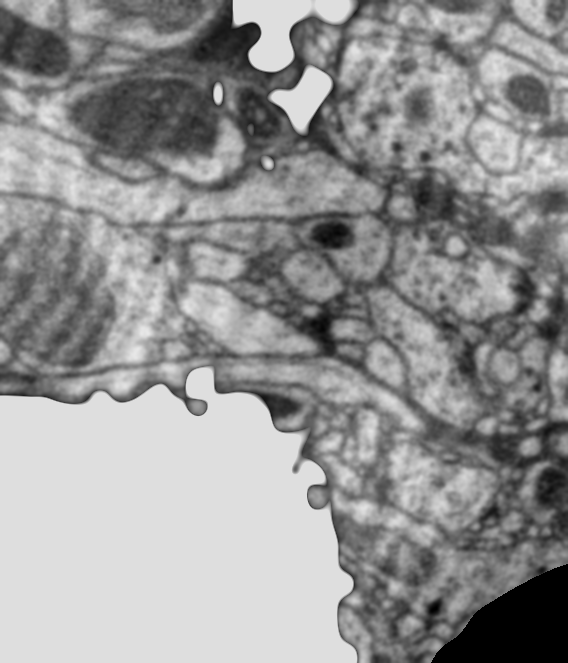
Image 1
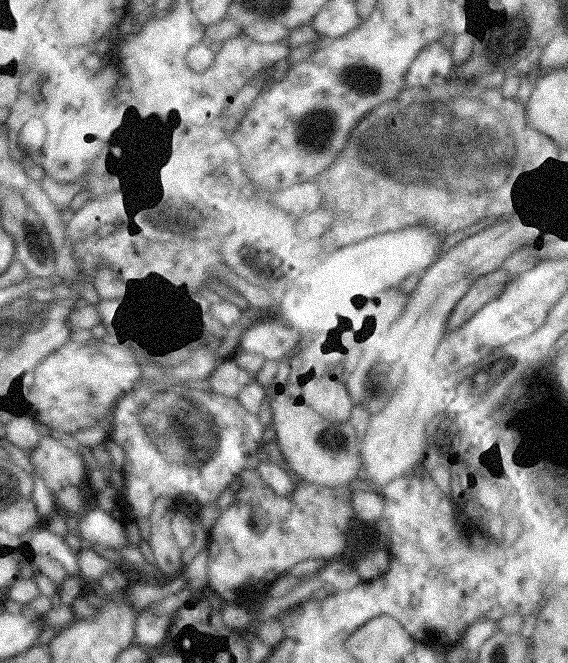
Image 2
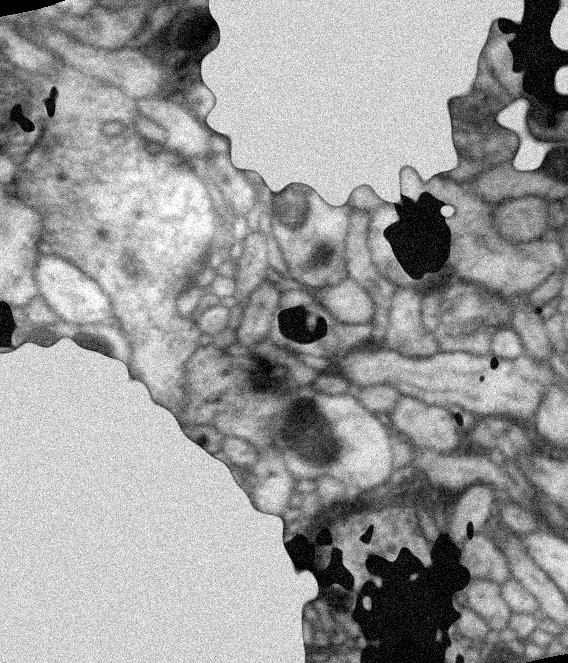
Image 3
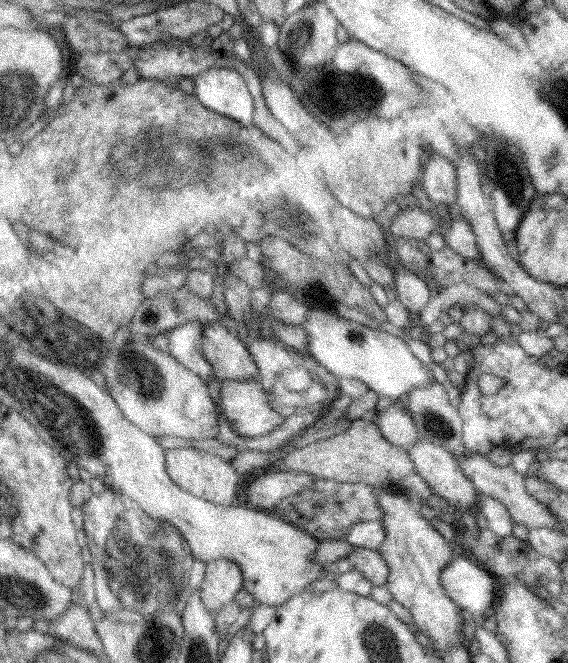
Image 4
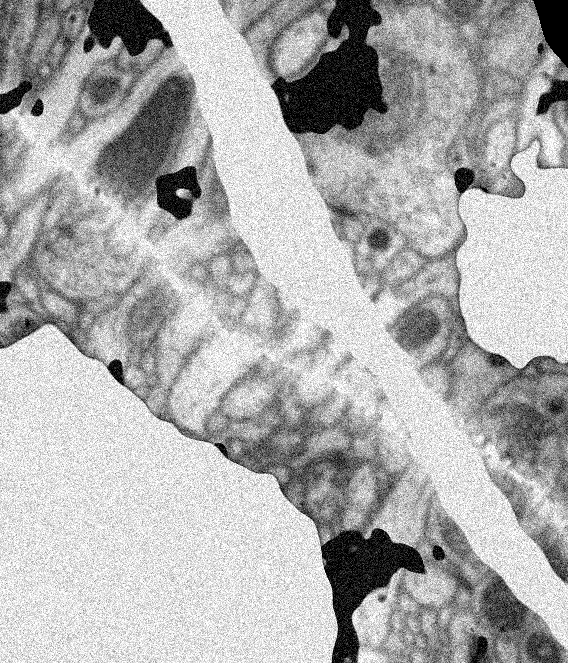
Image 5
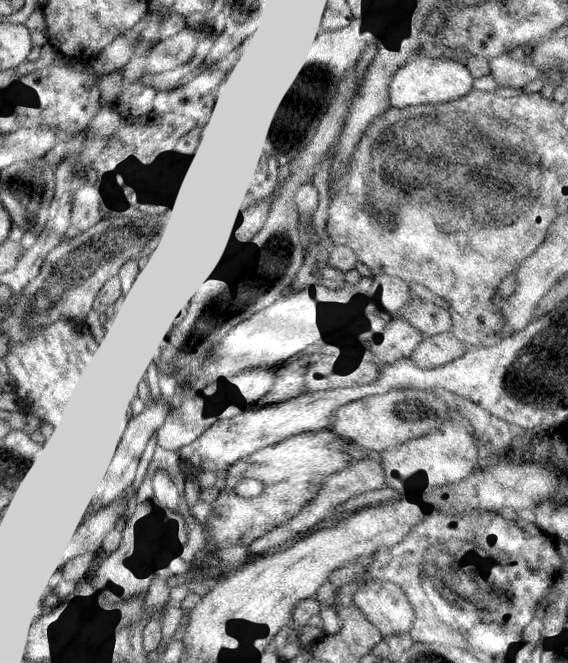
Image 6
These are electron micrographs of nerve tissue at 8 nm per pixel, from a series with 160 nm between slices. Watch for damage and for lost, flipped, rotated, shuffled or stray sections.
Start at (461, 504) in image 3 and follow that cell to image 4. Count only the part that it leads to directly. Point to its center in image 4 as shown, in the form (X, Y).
(499, 523)

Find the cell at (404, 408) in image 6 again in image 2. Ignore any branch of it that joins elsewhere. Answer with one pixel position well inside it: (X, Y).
(325, 454)

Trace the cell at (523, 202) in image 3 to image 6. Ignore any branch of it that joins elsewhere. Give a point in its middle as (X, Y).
(385, 606)

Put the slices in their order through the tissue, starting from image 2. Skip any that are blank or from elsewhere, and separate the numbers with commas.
2, 1, 6, 5, 4, 3

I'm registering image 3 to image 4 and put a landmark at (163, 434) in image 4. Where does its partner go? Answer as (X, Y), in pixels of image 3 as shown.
(346, 223)

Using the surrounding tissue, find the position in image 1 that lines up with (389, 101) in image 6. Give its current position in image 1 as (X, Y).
(17, 369)

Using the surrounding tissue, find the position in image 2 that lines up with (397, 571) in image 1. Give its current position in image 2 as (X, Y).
(6, 327)

